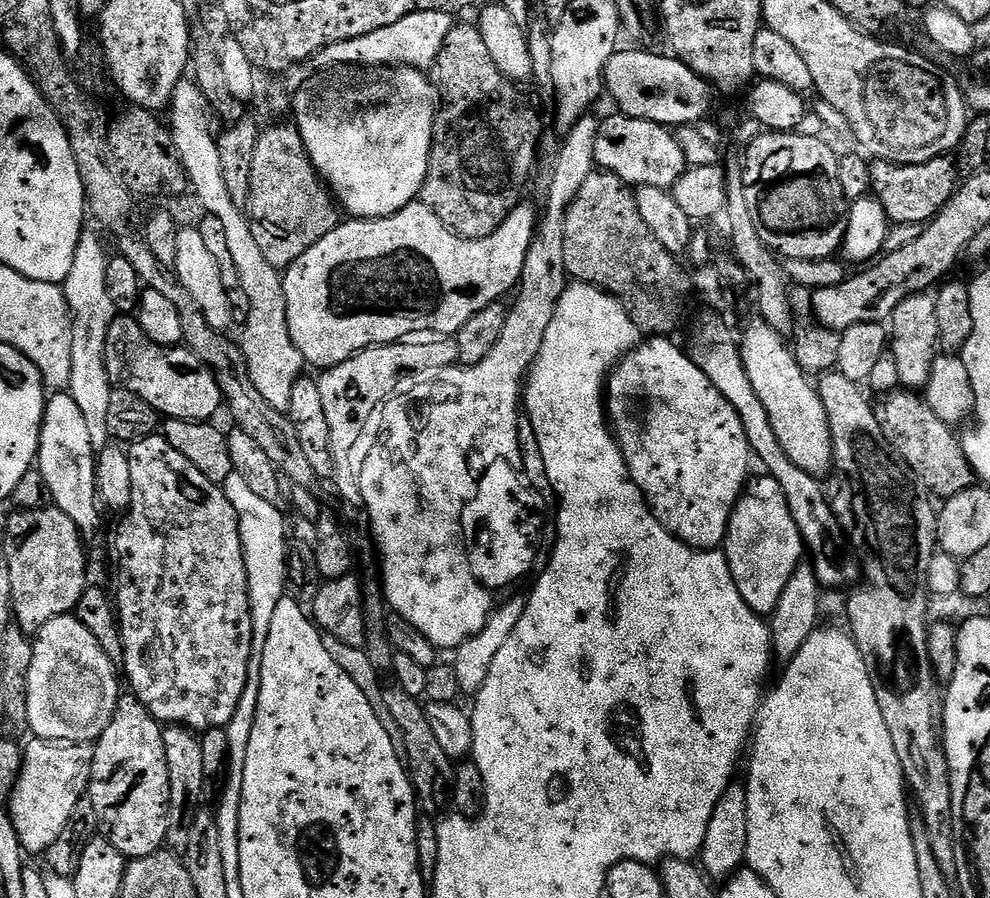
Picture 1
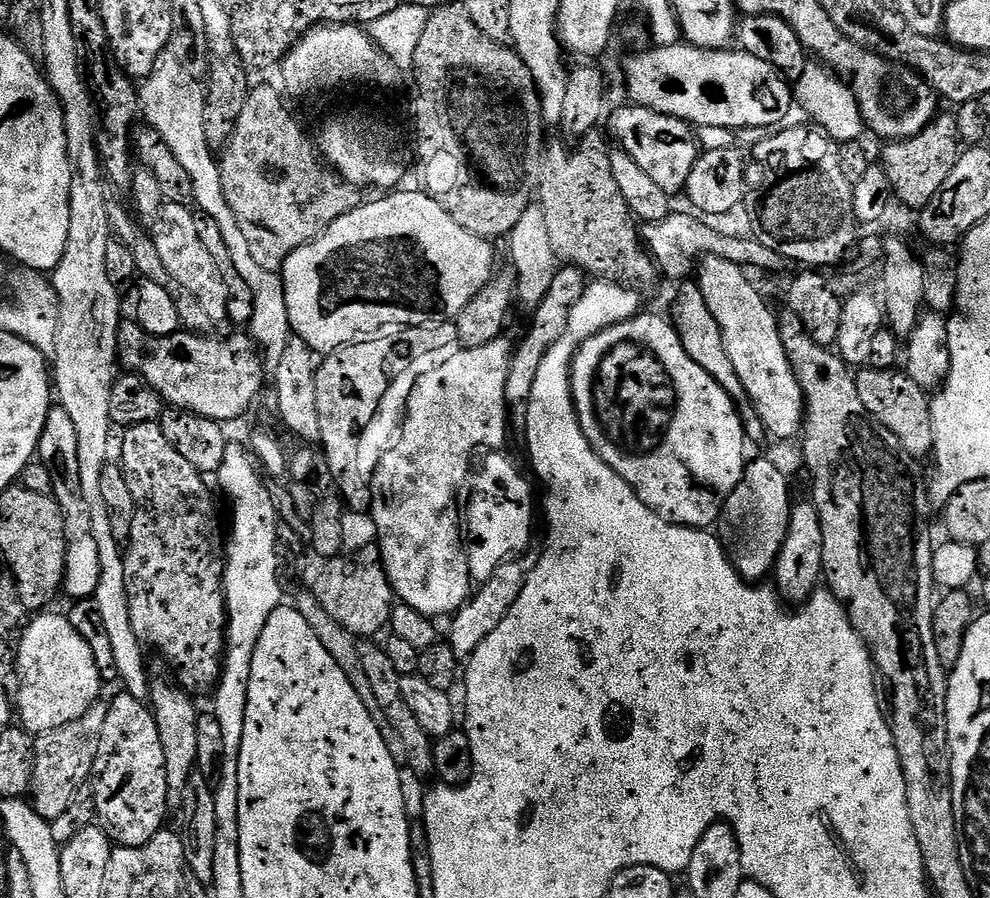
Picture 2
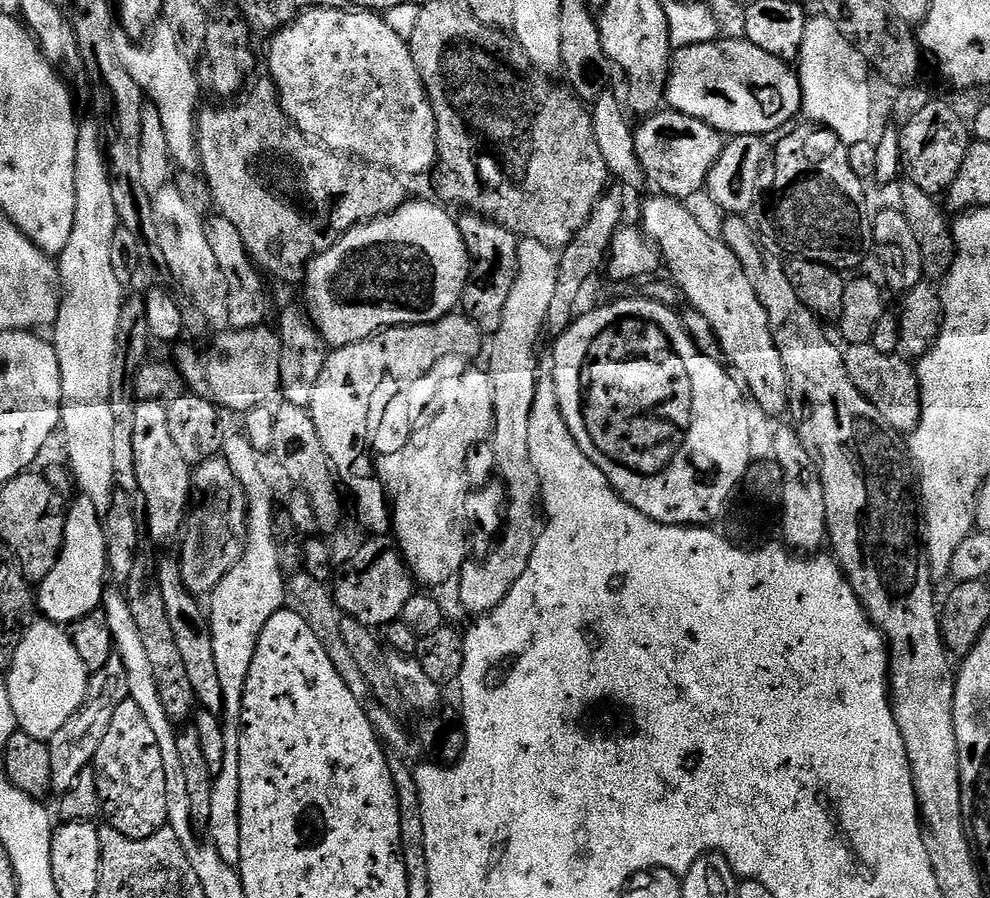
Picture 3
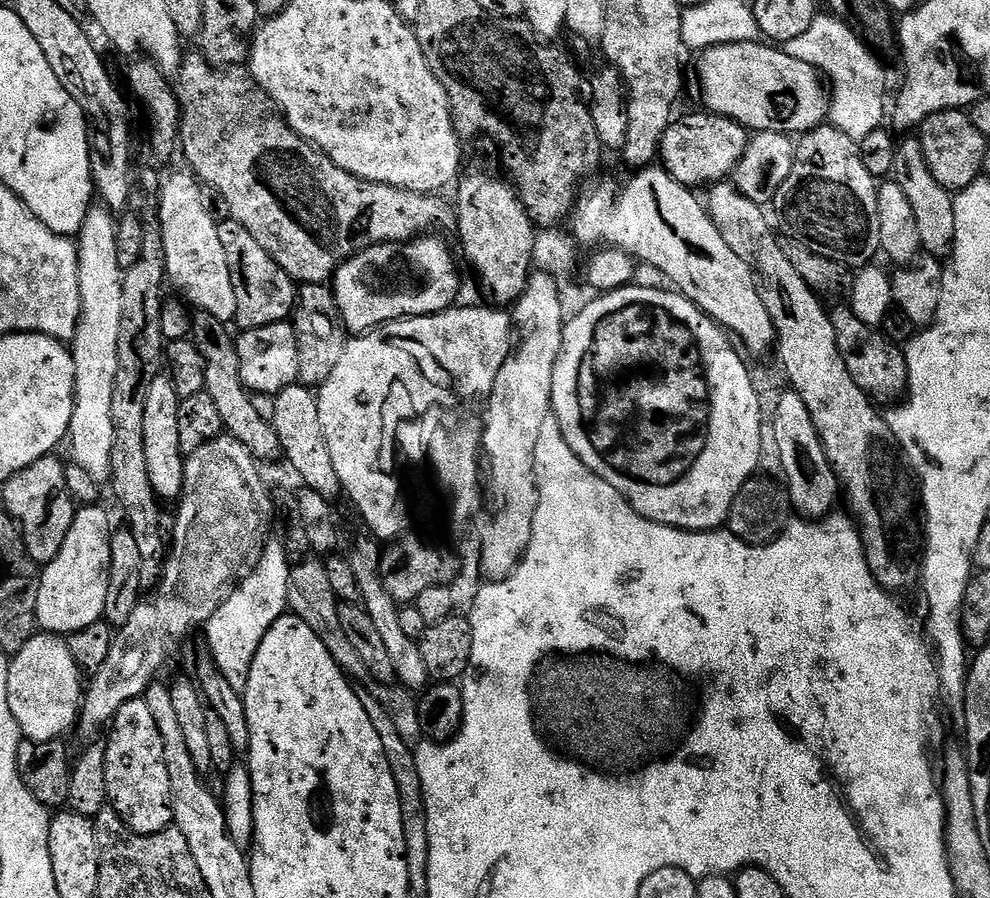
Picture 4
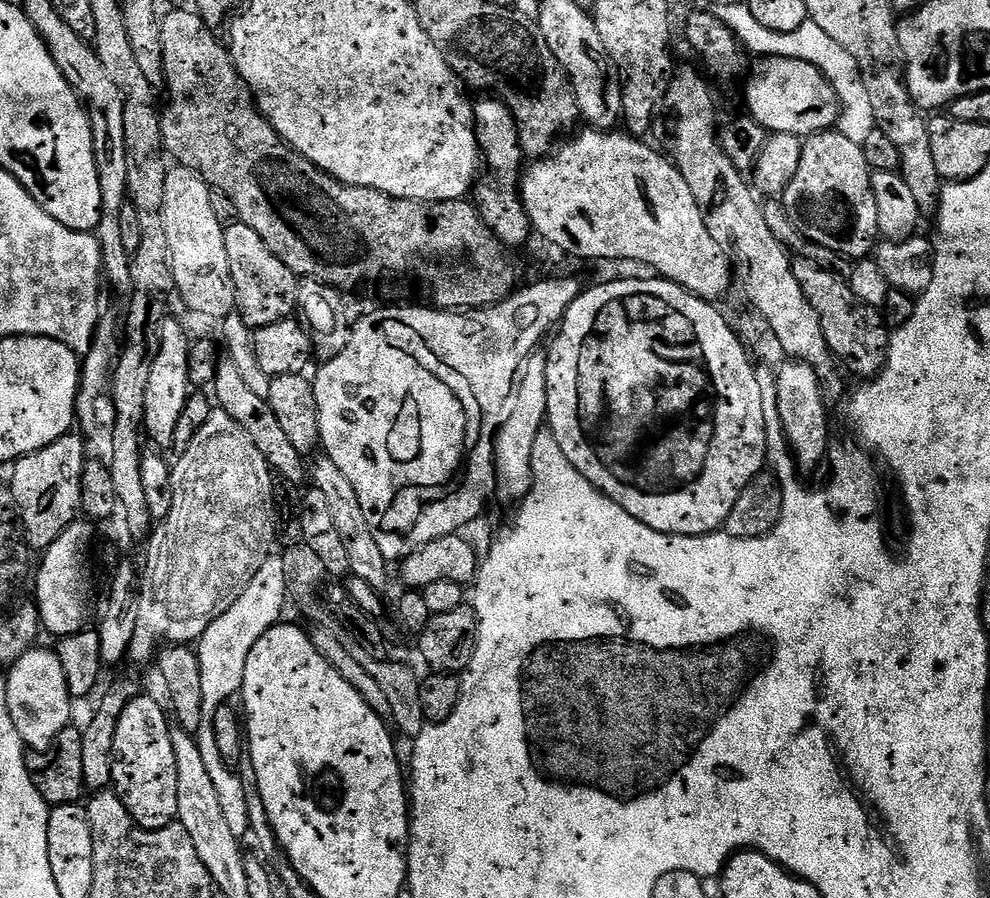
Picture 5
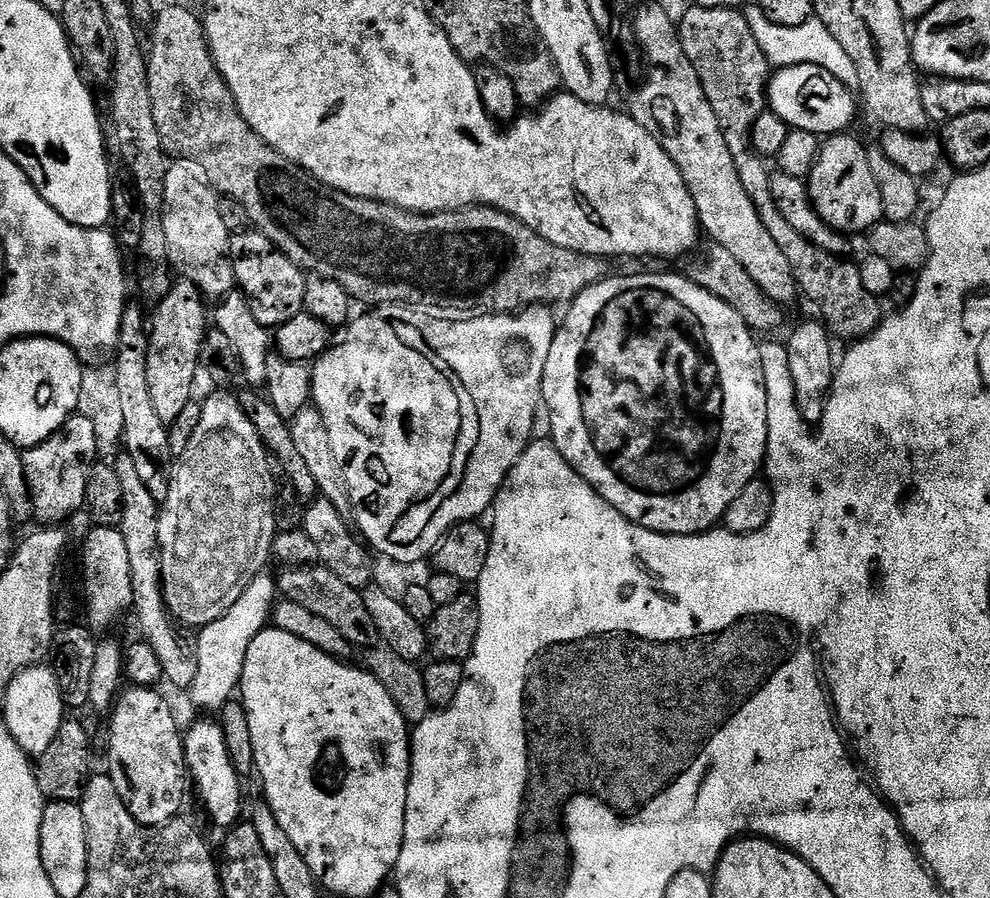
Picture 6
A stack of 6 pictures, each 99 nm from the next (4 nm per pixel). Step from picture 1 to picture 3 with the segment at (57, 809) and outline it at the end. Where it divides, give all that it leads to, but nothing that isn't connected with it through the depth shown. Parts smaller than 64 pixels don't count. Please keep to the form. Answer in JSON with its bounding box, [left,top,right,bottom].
[47,654,130,793]

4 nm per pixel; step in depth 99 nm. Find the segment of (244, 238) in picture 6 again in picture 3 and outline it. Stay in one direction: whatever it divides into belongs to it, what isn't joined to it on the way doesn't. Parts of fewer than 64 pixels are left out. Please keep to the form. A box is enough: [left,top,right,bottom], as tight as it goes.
[204,214,268,330]

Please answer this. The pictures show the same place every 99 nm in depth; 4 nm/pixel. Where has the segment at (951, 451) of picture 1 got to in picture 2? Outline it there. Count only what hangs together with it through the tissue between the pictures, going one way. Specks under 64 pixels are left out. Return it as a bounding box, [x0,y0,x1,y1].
[855,366,936,458]

